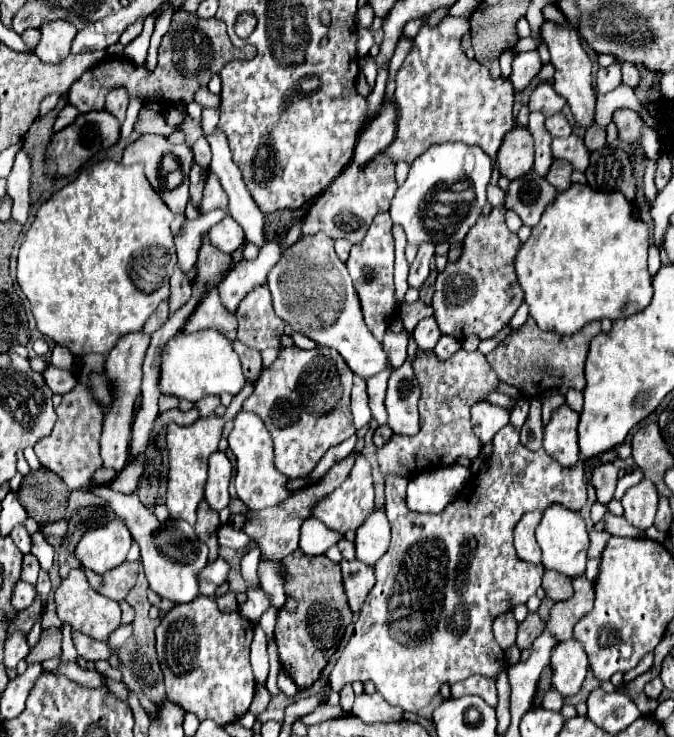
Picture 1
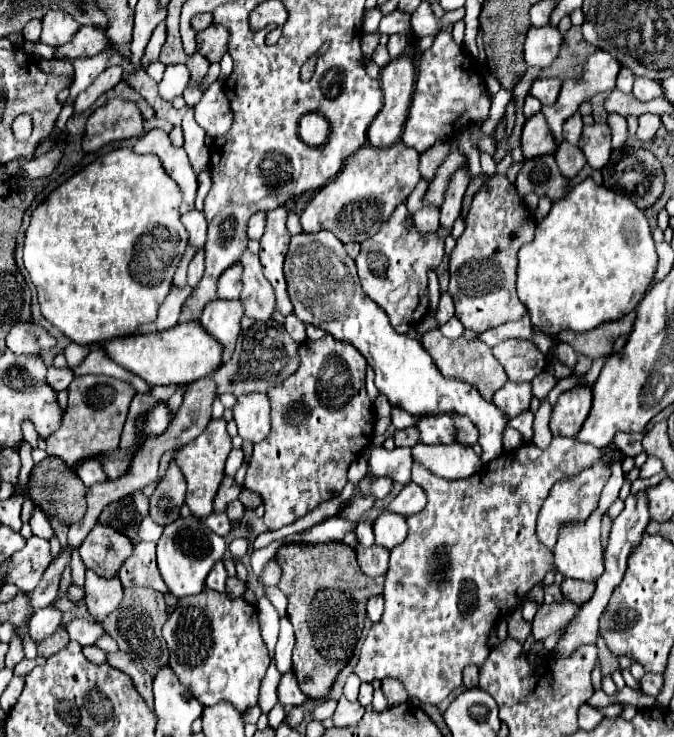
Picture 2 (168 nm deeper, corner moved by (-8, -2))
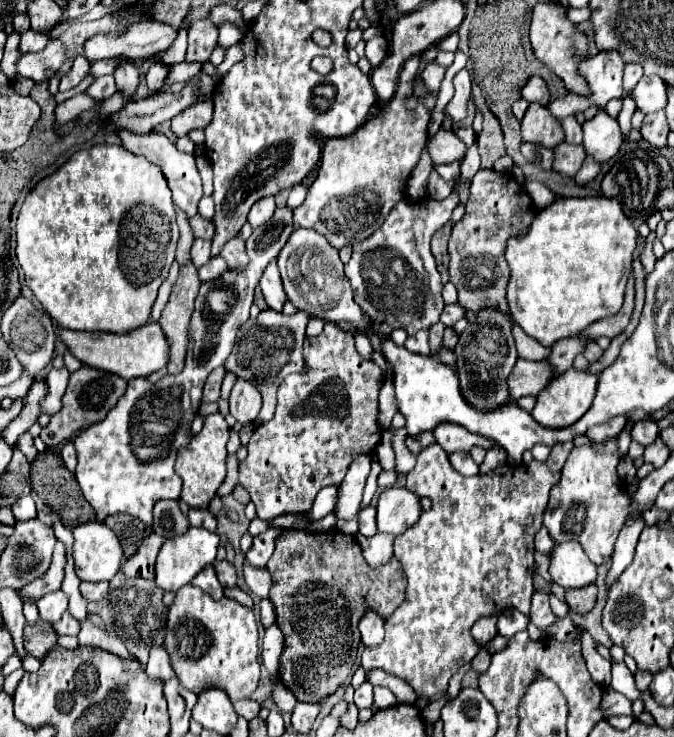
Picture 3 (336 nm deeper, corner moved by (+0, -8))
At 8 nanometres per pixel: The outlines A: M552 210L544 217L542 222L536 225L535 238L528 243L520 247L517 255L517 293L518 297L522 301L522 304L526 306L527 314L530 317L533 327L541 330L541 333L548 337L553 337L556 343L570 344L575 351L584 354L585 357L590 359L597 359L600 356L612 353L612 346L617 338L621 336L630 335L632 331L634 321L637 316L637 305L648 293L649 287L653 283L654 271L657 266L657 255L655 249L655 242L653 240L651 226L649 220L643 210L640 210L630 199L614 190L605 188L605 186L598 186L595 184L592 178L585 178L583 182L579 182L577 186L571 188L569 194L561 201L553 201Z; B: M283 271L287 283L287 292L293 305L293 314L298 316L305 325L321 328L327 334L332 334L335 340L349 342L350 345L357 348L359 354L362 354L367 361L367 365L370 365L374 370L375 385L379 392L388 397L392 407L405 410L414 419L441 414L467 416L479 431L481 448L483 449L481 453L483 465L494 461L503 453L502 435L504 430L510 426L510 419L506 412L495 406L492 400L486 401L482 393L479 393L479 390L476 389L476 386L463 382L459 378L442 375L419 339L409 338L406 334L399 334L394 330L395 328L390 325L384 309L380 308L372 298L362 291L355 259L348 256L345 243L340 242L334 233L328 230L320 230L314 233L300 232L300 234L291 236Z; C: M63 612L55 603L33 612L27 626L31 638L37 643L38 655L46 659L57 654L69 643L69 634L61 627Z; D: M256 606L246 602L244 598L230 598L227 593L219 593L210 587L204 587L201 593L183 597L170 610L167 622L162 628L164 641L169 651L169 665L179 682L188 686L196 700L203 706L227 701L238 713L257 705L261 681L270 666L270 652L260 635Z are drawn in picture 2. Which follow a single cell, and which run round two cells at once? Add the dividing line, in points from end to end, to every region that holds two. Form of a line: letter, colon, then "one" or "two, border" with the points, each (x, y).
A: two, border (636, 309), (616, 320), (606, 321), (594, 329), (584, 332), (564, 329), (553, 337)
B: one
C: two, border (60, 627), (48, 636), (37, 643)
D: one

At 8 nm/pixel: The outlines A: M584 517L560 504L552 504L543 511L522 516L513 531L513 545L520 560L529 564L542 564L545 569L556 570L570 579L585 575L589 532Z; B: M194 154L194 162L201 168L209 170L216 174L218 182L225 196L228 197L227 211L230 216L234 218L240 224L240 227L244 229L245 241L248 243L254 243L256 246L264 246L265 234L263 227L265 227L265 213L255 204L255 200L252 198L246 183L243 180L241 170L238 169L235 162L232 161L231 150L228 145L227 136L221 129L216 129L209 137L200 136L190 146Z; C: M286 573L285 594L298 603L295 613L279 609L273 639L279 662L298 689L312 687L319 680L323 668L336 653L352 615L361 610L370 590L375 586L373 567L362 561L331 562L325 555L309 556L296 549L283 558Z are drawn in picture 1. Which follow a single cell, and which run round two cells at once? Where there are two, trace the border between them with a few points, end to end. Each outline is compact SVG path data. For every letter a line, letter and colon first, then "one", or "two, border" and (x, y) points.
A: two, border (543, 511), (534, 531), (541, 562)
B: two, border (207, 138), (211, 149), (209, 169)
C: two, border (339, 563), (344, 597), (347, 606), (353, 613)

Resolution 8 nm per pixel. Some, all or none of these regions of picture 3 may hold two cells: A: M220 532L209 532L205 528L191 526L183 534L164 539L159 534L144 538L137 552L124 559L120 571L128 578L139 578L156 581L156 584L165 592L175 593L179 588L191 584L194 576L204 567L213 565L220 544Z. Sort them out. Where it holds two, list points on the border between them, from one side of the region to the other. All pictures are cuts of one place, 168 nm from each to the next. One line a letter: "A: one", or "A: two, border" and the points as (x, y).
A: two, border (165, 539), (161, 543), (154, 561), (155, 580)

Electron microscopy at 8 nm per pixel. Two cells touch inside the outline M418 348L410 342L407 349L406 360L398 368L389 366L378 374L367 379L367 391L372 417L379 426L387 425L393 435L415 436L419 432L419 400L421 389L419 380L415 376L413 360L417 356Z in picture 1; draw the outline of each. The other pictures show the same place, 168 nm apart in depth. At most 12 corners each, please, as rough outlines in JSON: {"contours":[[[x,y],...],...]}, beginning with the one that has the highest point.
{"contours":[[[410,342],[387,383],[386,425],[393,435],[419,432],[421,389]],[[393,367],[367,379],[372,417],[386,425],[385,395]]]}

